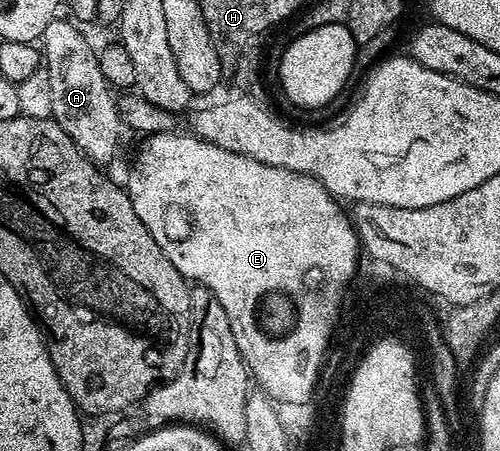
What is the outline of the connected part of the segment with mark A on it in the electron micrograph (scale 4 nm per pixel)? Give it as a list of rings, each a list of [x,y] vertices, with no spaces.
[[[51,20],[41,37],[41,60],[49,74],[49,87],[53,93],[51,114],[61,130],[73,138],[93,163],[107,166],[119,148],[121,117],[117,96],[105,82],[105,74],[101,74],[98,51],[94,47],[91,49],[90,42],[79,33],[80,25],[67,20]]]

